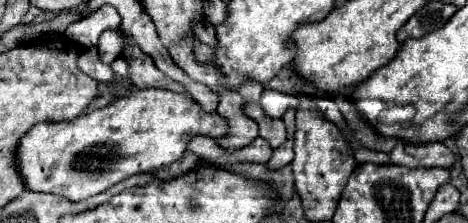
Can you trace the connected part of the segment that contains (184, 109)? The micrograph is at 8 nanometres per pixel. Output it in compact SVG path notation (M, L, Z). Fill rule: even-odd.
M140 89L116 99L114 103L102 109L82 113L80 117L70 121L38 123L20 139L20 145L16 147L16 169L20 169L20 175L24 177L24 185L28 185L28 191L54 193L72 201L82 201L110 189L112 185L130 175L146 173L154 167L166 167L178 161L188 149L188 141L192 137L206 135L216 139L222 137L226 129L228 123L224 117L220 117L218 113L204 113L198 103L188 101L180 93L172 93L166 89Z

